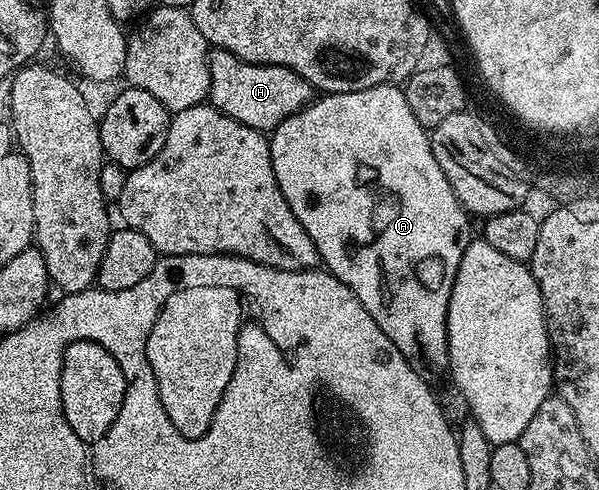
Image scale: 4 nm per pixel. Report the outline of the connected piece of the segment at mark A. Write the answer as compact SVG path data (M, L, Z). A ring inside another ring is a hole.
M397 85L373 86L364 88L360 92L344 92L343 94L327 94L315 97L310 105L288 116L269 135L270 155L272 156L272 172L276 172L276 184L280 184L280 192L284 192L284 200L288 200L288 208L296 212L296 220L304 224L304 232L312 236L312 244L316 244L321 265L340 284L344 284L360 300L364 312L380 324L380 332L400 348L400 356L408 360L408 364L421 378L435 380L447 373L450 369L448 360L448 332L446 331L446 321L448 320L448 300L452 296L454 281L460 268L460 260L472 240L470 234L471 215L460 204L456 192L452 192L452 184L448 184L448 176L436 164L436 156L430 147L430 135L427 127L412 116L412 108L408 108L405 89Z

